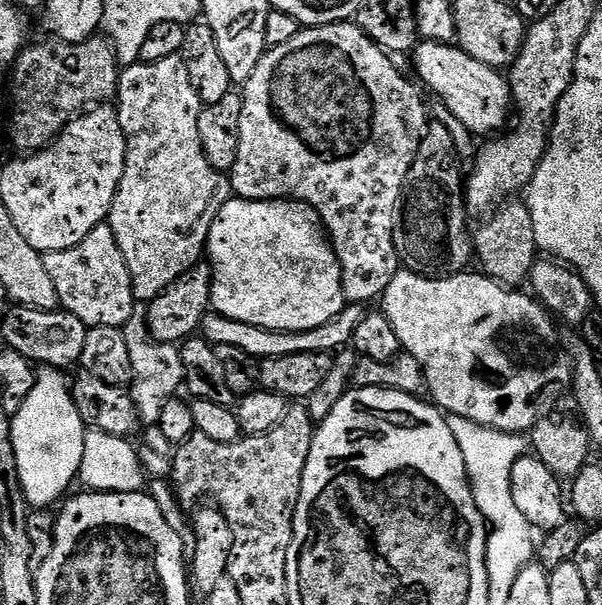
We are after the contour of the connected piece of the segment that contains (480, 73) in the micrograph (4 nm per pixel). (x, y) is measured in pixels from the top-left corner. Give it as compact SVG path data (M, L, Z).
M423 40L416 47L413 59L415 72L423 79L422 87L428 93L431 91L442 107L447 108L449 114L453 114L453 118L457 118L457 122L461 122L461 126L468 128L476 137L491 138L508 127L507 119L513 116L511 86L500 69L477 62L477 58L455 44L438 44L432 40Z

